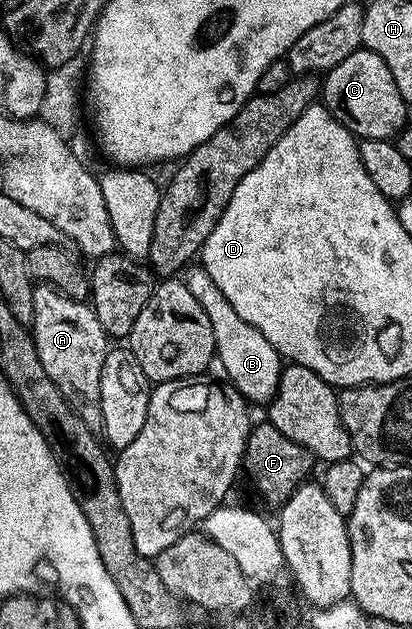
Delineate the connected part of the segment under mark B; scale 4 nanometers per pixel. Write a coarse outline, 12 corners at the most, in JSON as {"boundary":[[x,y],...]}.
{"boundary":[[221,301],[216,358],[249,403],[271,403],[282,356]]}

